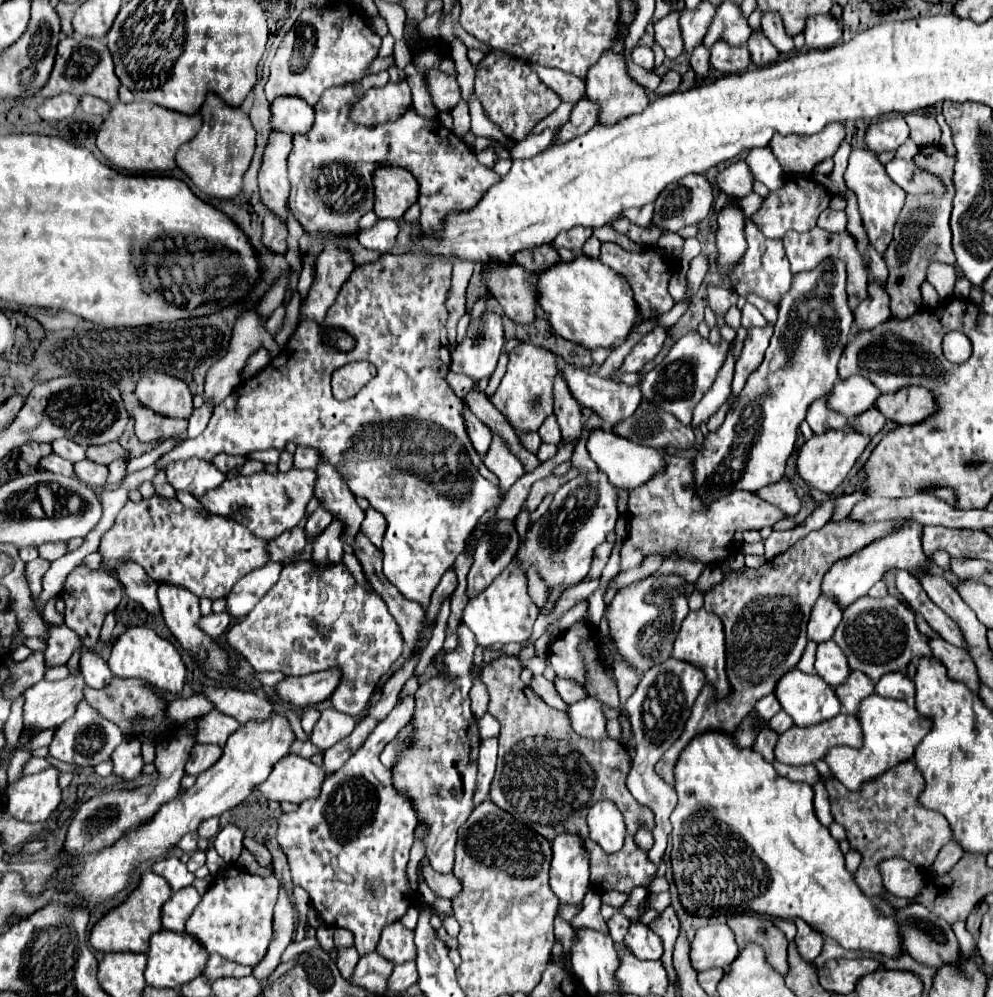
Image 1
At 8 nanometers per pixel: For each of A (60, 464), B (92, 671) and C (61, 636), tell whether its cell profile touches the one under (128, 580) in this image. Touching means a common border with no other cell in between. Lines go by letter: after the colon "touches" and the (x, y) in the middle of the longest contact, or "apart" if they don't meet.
A: apart
B: apart
C: apart

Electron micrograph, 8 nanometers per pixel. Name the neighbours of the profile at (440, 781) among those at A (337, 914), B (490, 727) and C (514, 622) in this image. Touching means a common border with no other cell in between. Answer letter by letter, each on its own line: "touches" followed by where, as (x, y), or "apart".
A: touches (405, 795)
B: touches (478, 730)
C: touches (471, 633)

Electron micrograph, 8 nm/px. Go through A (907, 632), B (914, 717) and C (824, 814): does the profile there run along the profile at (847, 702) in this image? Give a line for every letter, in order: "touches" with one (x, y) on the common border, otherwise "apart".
A: touches (864, 674)
B: touches (860, 702)
C: apart

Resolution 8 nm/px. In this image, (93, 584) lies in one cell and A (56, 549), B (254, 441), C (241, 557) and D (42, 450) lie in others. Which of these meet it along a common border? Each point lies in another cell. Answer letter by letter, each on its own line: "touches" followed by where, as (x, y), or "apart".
A: apart
B: touches (66, 578)
C: touches (108, 570)
D: apart

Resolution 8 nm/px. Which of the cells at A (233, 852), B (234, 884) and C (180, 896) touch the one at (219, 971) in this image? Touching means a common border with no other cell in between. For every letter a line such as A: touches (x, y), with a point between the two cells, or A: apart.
A: apart
B: touches (232, 961)
C: apart

